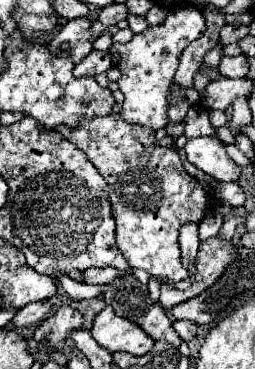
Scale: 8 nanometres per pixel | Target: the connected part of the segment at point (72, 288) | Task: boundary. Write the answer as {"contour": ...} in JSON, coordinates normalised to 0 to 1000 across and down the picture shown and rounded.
{"contour":[[[239,748],[231,759],[239,759],[239,770],[247,770],[255,791],[263,791],[278,808],[294,808],[294,813],[380,808],[380,802],[396,802],[396,797],[427,780],[427,770],[396,770],[396,775],[341,775],[341,770],[310,770],[310,764],[278,759],[271,748]]]}

